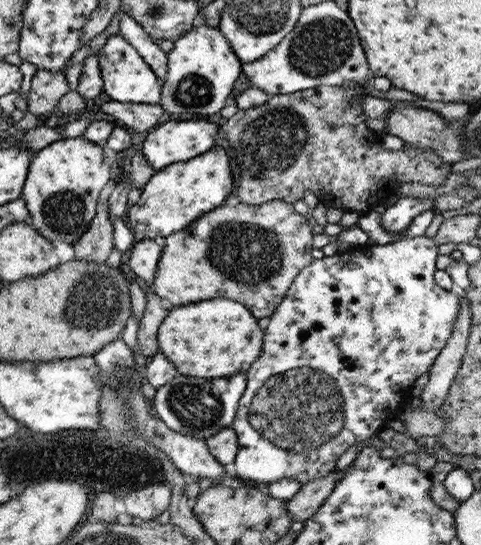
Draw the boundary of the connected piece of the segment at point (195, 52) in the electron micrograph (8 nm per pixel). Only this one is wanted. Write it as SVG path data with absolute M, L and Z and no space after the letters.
M200 24L173 40L168 56L168 77L162 82L159 104L170 114L190 114L188 120L198 120L218 114L230 98L243 64L234 54L219 28Z

